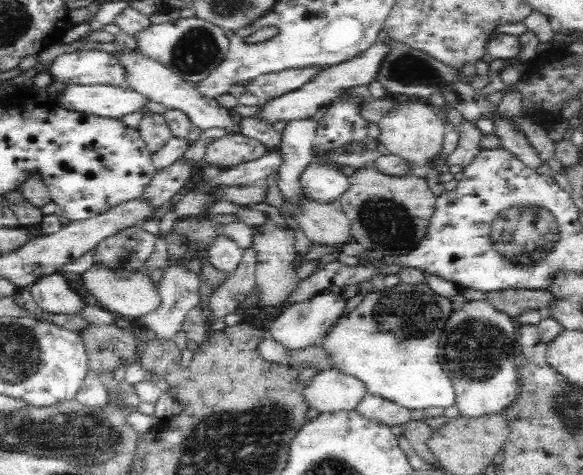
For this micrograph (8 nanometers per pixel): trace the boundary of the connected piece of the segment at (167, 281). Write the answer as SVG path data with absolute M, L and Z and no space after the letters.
M181 266L165 269L163 278L157 284L161 297L159 308L140 318L142 324L153 330L157 338L173 340L185 316L199 304L198 270L185 271Z

